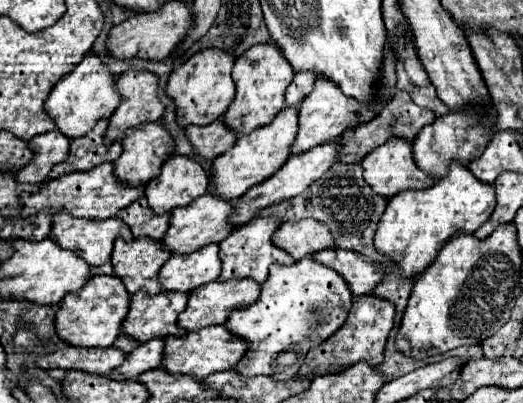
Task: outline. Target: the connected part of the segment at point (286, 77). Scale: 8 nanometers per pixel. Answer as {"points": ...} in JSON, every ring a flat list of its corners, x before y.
{"points":[[275,42,255,44,247,54,239,56,233,68,237,96,223,114,223,120,239,134,249,134,253,128,269,124,285,106,285,90,293,80,293,68]]}

